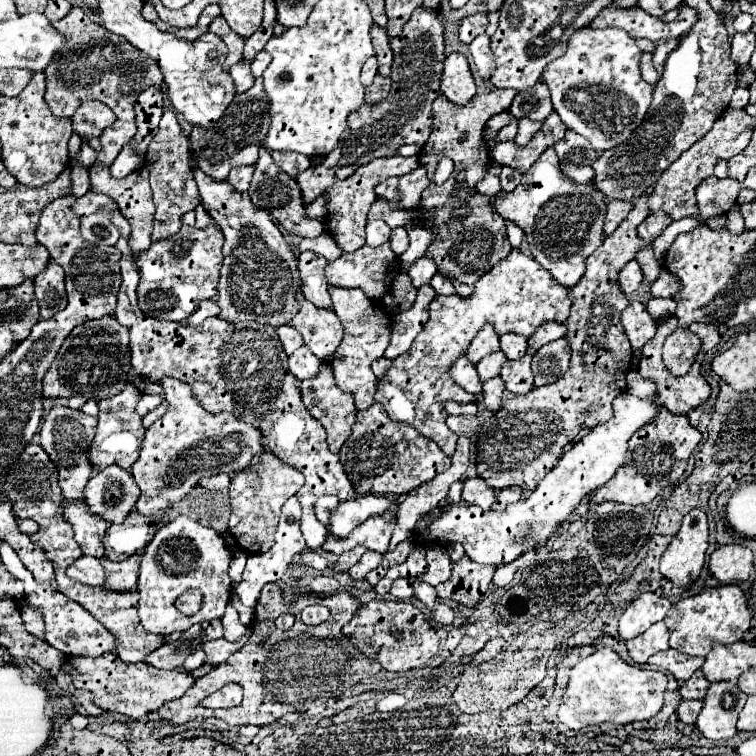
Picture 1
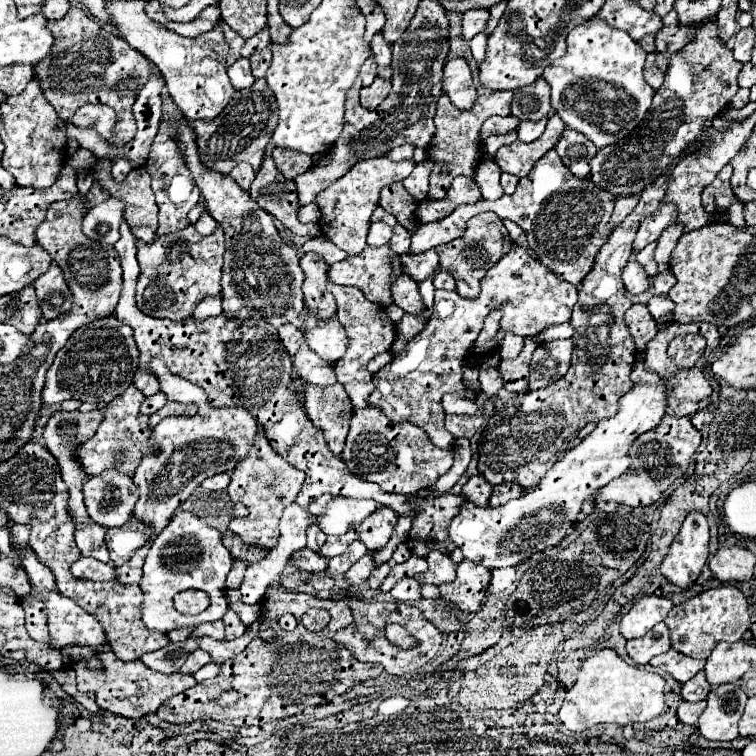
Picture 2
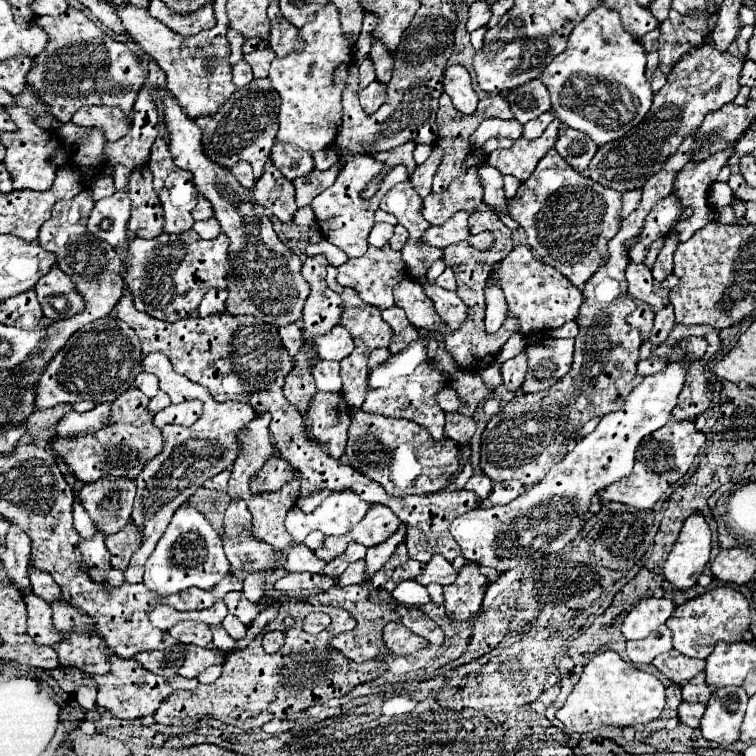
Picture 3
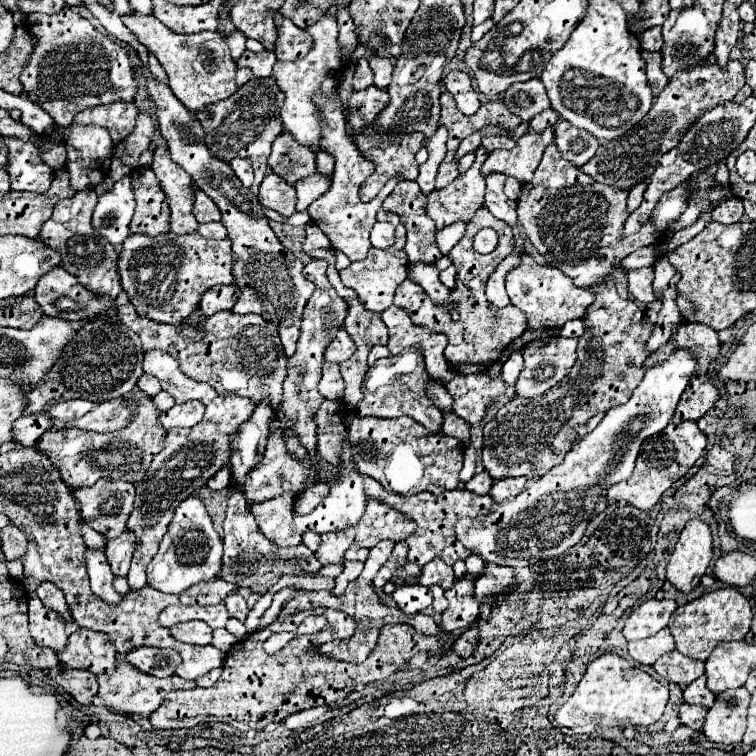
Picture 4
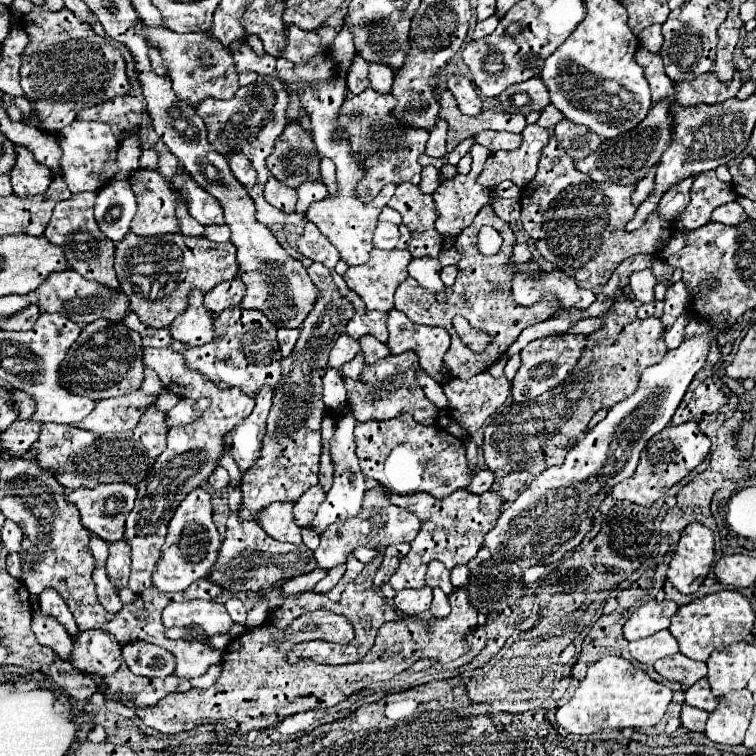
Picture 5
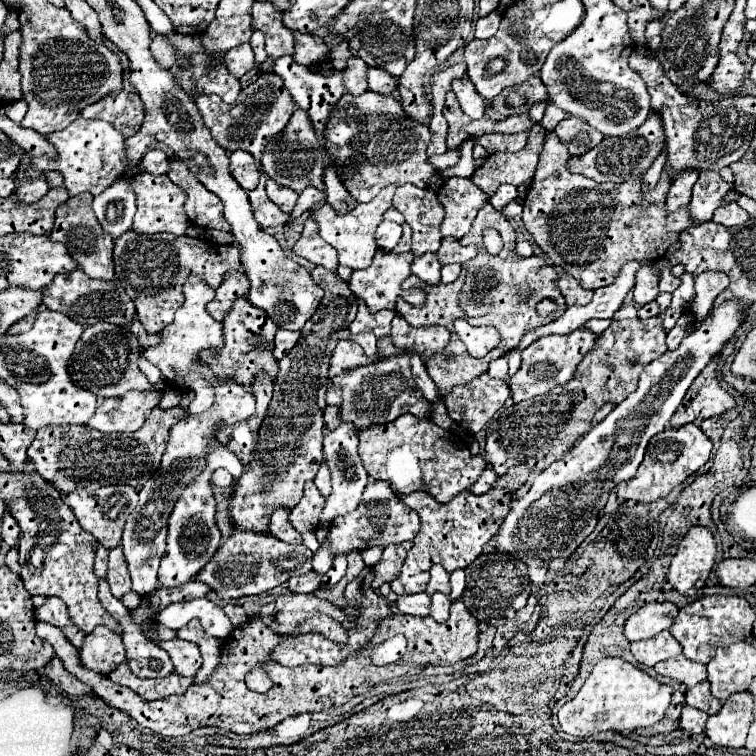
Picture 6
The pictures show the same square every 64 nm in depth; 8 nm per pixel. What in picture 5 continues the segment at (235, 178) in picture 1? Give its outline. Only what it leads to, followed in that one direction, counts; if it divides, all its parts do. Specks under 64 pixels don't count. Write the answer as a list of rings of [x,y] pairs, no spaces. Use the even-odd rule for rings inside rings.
[[[230,156],[230,168],[234,172],[234,176],[250,190],[256,182],[256,172],[250,164],[250,160],[246,156]]]

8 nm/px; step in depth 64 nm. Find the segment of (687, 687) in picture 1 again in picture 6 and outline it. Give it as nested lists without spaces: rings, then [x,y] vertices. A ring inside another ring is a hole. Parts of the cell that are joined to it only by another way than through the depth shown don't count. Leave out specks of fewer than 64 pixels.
[[[706,680],[700,682],[700,684],[696,684],[696,686],[692,686],[686,692],[686,704],[692,706],[692,708],[704,710],[706,714],[716,714],[720,710],[720,702],[712,696],[710,684]]]

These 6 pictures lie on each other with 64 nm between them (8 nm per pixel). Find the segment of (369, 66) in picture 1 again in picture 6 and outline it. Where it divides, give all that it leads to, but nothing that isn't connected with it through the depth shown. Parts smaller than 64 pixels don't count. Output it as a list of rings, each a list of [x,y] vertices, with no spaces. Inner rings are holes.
[[[352,56],[344,68],[344,86],[350,94],[354,96],[360,96],[362,92],[368,90],[368,82],[366,82],[366,62]]]

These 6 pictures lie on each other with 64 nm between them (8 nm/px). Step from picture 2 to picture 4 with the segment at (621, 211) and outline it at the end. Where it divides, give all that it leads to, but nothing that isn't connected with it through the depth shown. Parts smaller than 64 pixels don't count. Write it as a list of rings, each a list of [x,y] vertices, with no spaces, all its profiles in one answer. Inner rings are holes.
[[[644,180],[642,184],[636,184],[636,186],[628,192],[628,212],[634,212],[634,210],[640,206],[640,202],[642,202],[642,194],[644,194],[646,184],[648,184],[648,180]]]

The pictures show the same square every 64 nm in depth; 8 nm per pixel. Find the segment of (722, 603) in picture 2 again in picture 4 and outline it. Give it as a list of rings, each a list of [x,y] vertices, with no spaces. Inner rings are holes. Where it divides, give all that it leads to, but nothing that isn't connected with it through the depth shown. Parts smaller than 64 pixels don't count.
[[[720,588],[714,592],[706,592],[684,606],[678,606],[676,612],[672,614],[668,628],[676,640],[678,652],[682,652],[688,658],[706,660],[718,642],[744,640],[744,636],[750,630],[750,624],[752,610],[748,600],[736,588]]]

